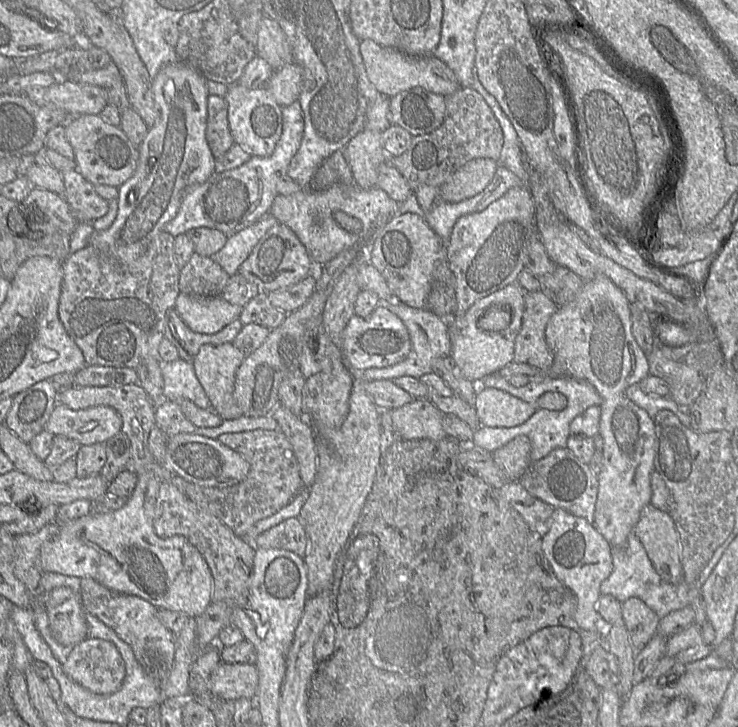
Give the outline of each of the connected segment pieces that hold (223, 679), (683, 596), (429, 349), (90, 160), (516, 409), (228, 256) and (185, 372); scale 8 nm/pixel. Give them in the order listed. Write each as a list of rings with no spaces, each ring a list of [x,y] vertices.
[[[221,660],[210,678],[210,691],[218,699],[254,699],[258,688],[255,664],[226,663]]]
[[[633,532],[629,534],[624,546],[612,547],[612,562],[611,574],[600,585],[602,595],[611,595],[621,603],[631,597],[639,598],[660,618],[690,605],[688,584],[684,580],[672,584],[662,579]]]
[[[401,301],[381,302],[380,305],[387,307],[402,320],[409,333],[411,348],[408,355],[394,365],[382,368],[373,367],[363,371],[362,376],[366,381],[381,379],[394,380],[402,376],[420,378],[424,374],[433,372],[432,362],[435,358],[451,356],[451,342],[447,320],[435,315],[429,309],[413,308]]]
[[[81,114],[71,117],[65,124],[65,132],[74,151],[76,169],[93,185],[120,187],[134,175],[139,160],[139,148],[120,127],[105,122],[101,115]]]
[[[479,387],[474,407],[481,426],[513,428],[527,421],[535,409],[529,403],[506,391]]]
[[[268,213],[262,219],[228,237],[221,250],[210,257],[231,277],[238,272],[240,265],[248,258],[258,241],[278,220]]]
[[[181,358],[162,364],[164,398],[170,401],[188,399],[202,409],[213,410],[192,362]]]

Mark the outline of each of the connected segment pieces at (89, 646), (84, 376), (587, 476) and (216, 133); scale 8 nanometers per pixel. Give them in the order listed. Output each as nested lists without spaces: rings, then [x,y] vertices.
[[[86,638],[76,644],[62,664],[65,674],[78,685],[95,694],[112,694],[122,685],[125,678],[125,662],[116,646],[100,638]]]
[[[86,365],[75,373],[73,386],[123,386],[128,384],[138,384],[138,381],[138,374],[133,368]]]
[[[568,447],[557,448],[541,460],[531,463],[519,482],[532,496],[553,508],[564,509],[592,524],[594,523],[598,493],[597,476]]]
[[[208,96],[206,139],[215,158],[225,154],[235,144],[229,128],[227,103],[224,97]]]

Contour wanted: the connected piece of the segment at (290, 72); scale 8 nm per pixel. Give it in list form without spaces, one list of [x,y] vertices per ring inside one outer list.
[[[292,62],[276,70],[270,76],[265,87],[281,106],[288,106],[298,100],[303,81],[301,66]]]

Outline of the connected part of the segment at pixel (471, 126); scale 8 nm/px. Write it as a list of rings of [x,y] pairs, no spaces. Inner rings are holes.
[[[460,87],[453,94],[445,97],[445,118],[440,127],[428,134],[413,136],[408,149],[397,157],[389,157],[391,164],[405,178],[414,192],[423,184],[439,187],[453,172],[466,162],[475,158],[490,158],[499,160],[504,136],[499,122],[483,97],[472,88]]]

